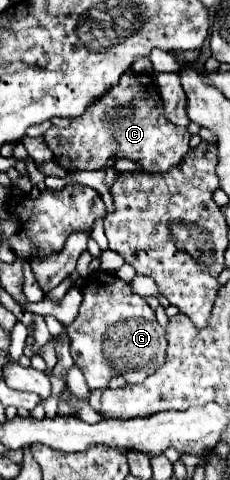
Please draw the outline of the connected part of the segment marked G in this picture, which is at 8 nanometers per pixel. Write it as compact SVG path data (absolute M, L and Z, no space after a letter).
M96 272L82 288L82 296L80 314L70 326L66 326L66 336L70 340L74 364L82 370L88 388L102 386L104 390L104 386L108 388L108 382L116 376L146 366L148 374L154 374L164 364L168 346L166 330L156 322L156 314L148 302L132 292L130 284L124 284L116 274Z

